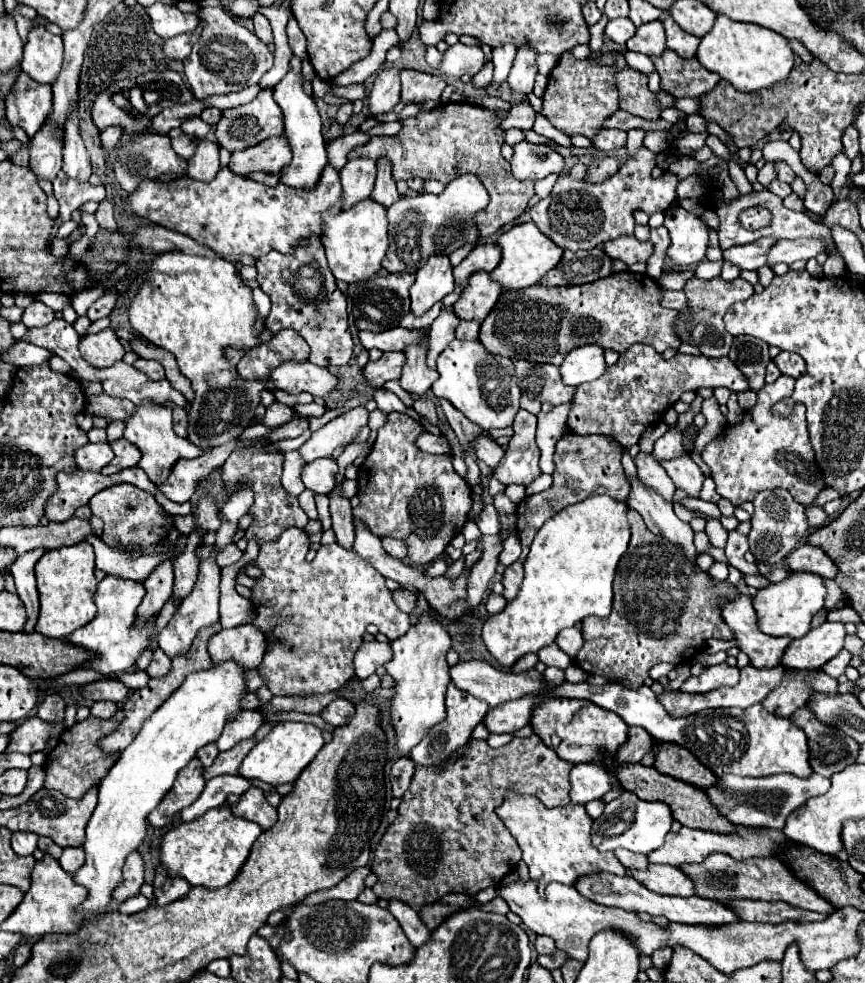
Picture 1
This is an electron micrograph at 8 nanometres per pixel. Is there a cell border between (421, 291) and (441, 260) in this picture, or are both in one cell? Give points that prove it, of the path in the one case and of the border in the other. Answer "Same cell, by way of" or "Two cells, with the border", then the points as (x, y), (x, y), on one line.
Same cell, by way of (427, 285)

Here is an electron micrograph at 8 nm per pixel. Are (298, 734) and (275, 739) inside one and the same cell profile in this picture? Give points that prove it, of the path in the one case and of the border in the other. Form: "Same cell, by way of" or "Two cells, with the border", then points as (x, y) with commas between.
Same cell, by way of (286, 739)

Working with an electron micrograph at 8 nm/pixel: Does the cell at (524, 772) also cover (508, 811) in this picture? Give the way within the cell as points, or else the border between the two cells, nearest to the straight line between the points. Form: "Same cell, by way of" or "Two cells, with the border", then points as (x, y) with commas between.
Two cells, with the border (509, 831), (506, 830), (505, 824), (495, 813), (495, 809), (502, 803), (504, 792), (512, 789), (517, 793), (536, 797)

